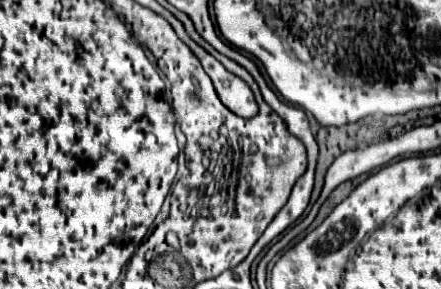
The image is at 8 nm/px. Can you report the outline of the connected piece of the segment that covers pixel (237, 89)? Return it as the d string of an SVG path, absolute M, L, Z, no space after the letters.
M181 30L181 34L177 34L189 48L191 52L199 58L199 62L203 64L205 72L211 76L213 86L219 94L219 100L237 116L241 118L253 118L259 112L259 106L255 102L255 96L251 92L251 88L233 72L225 70L225 66L213 58L209 52L205 52L197 42L193 42L185 30Z

